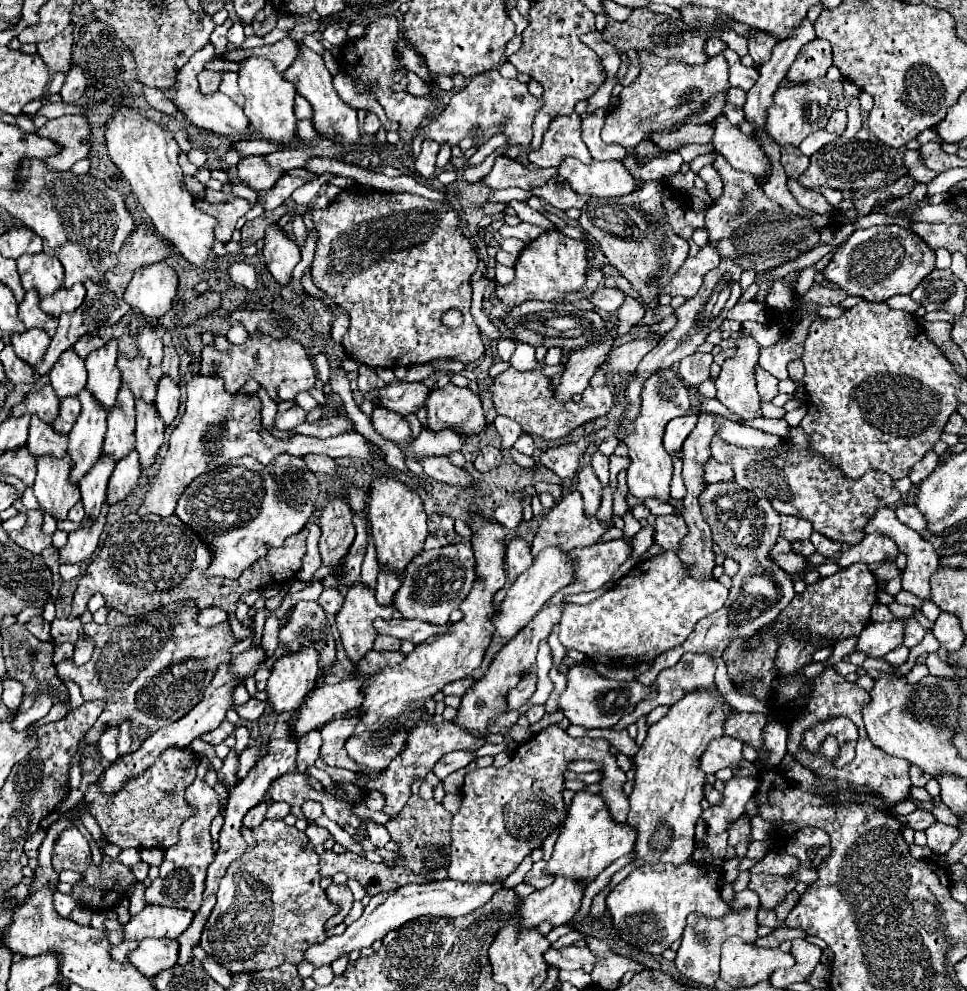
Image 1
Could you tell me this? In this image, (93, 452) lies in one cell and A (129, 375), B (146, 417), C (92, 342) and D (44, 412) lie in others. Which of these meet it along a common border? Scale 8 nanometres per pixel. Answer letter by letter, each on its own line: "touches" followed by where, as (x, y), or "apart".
A: apart
B: apart
C: apart
D: apart

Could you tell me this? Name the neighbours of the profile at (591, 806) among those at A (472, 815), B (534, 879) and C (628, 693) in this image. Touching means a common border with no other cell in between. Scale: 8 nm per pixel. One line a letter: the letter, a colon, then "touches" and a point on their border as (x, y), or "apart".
A: touches (609, 810)
B: touches (548, 872)
C: apart

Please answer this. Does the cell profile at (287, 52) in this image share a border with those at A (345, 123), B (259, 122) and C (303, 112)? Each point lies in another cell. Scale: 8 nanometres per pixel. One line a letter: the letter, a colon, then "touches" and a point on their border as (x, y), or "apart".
A: touches (294, 61)
B: touches (264, 58)
C: apart

